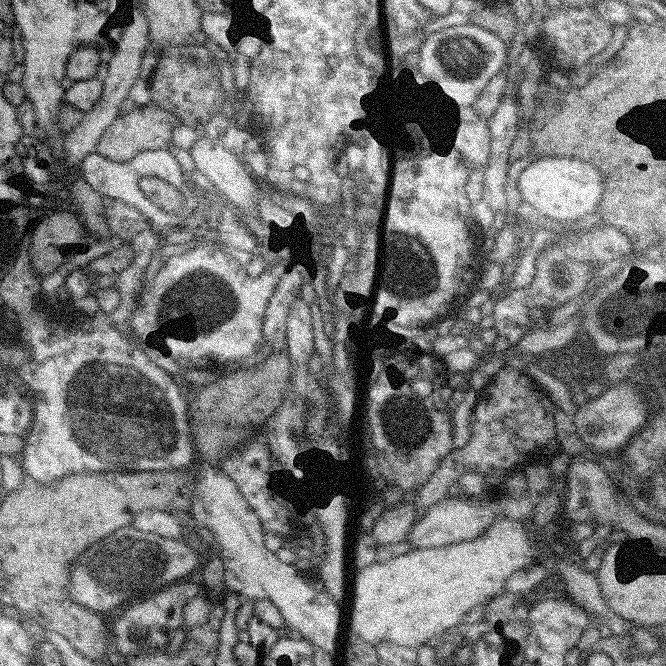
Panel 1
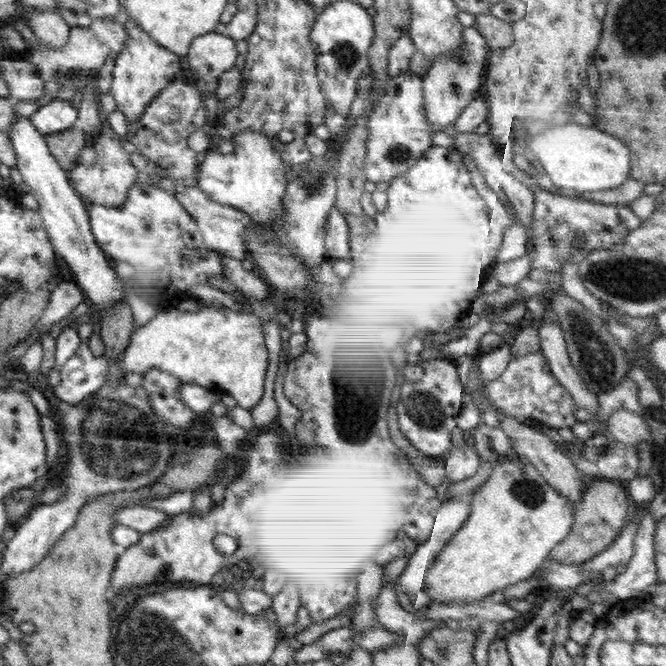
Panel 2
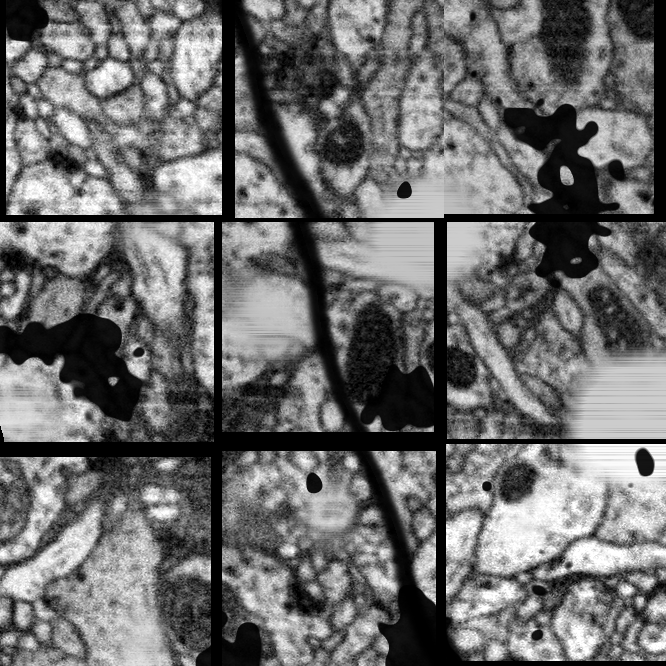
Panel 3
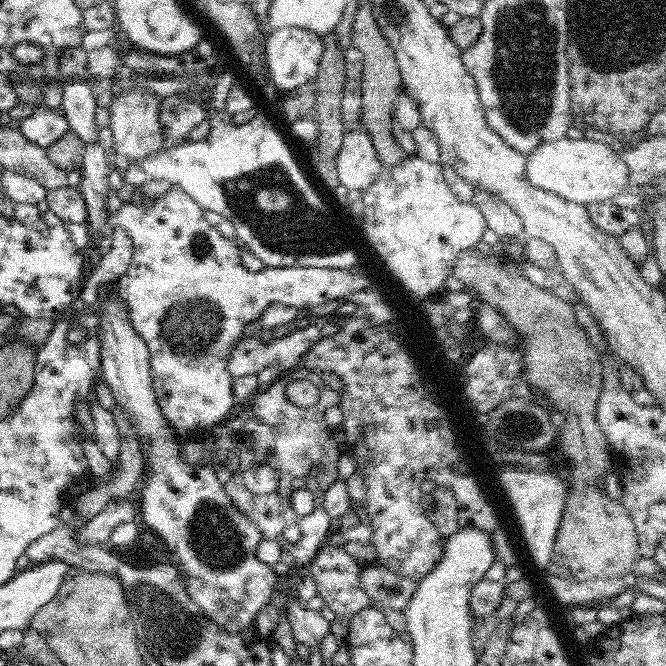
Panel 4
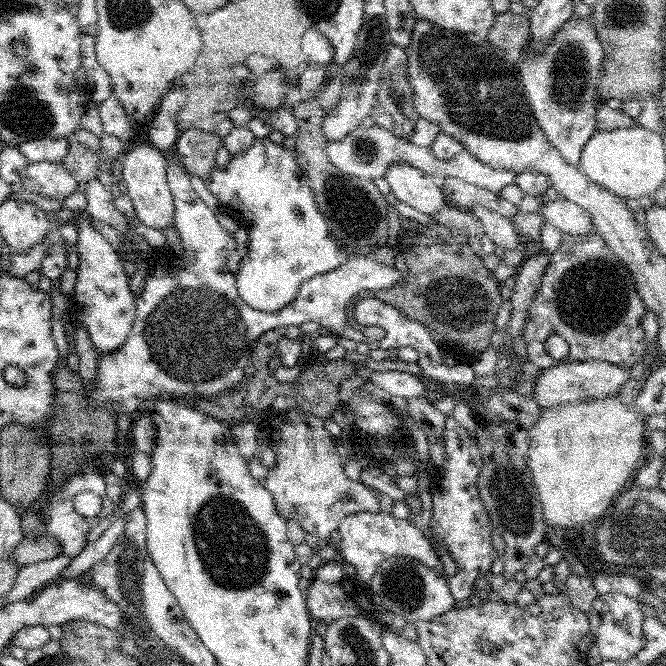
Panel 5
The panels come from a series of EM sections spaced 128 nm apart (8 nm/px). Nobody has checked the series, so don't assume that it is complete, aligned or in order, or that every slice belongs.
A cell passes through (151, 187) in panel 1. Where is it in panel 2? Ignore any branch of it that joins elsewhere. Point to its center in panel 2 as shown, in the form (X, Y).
(107, 182)

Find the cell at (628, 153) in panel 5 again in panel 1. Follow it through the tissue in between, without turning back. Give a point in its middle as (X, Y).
(560, 189)

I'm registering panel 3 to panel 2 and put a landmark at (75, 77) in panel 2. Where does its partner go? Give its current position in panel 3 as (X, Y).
(135, 36)

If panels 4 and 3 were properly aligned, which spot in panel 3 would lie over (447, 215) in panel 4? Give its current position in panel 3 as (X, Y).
(493, 175)

